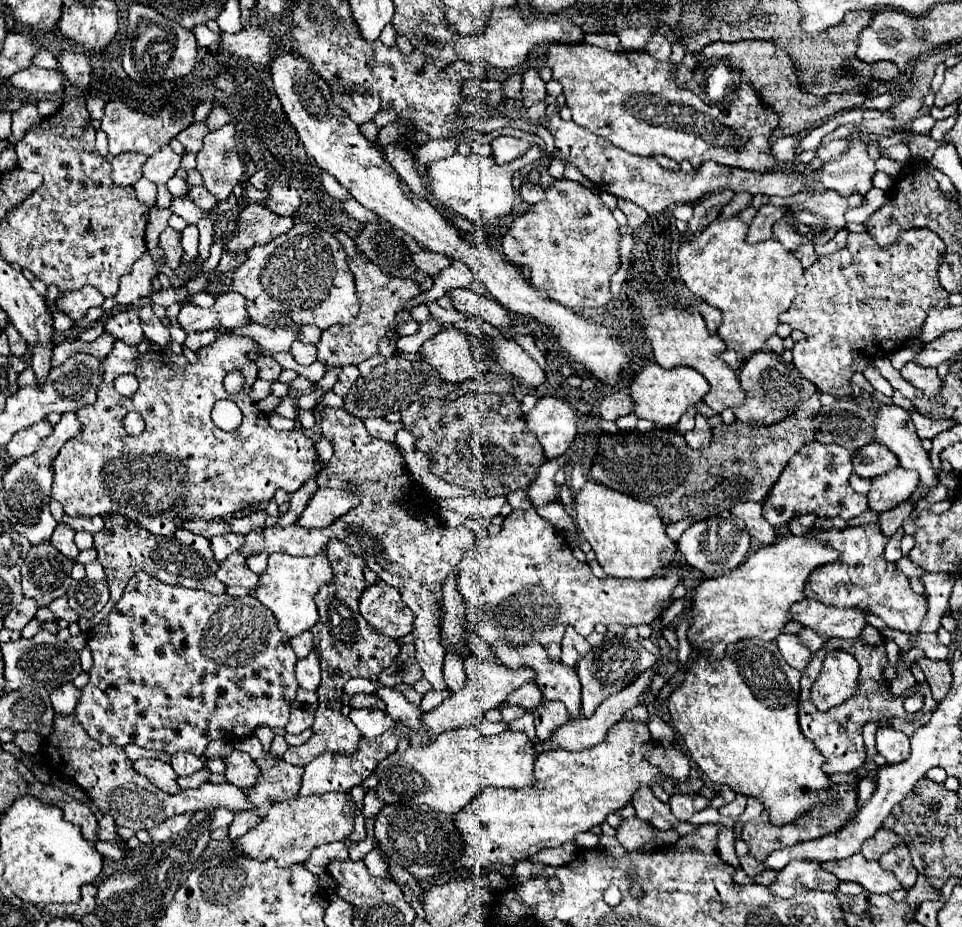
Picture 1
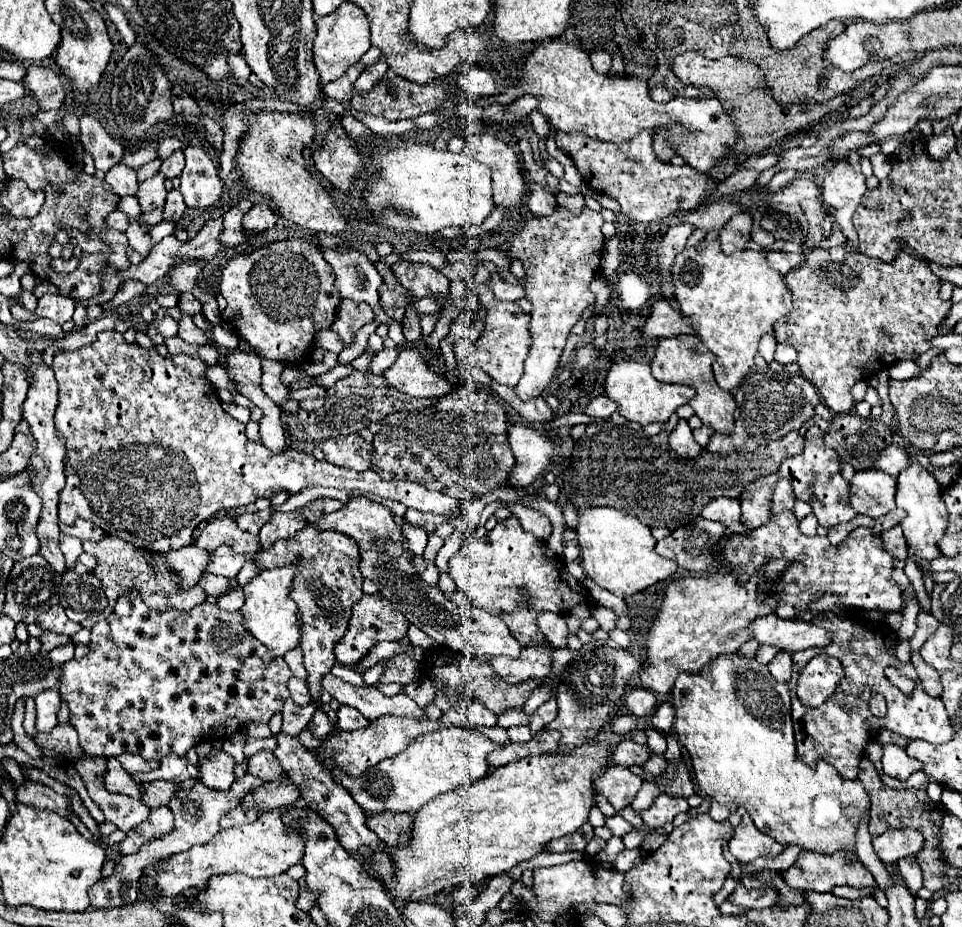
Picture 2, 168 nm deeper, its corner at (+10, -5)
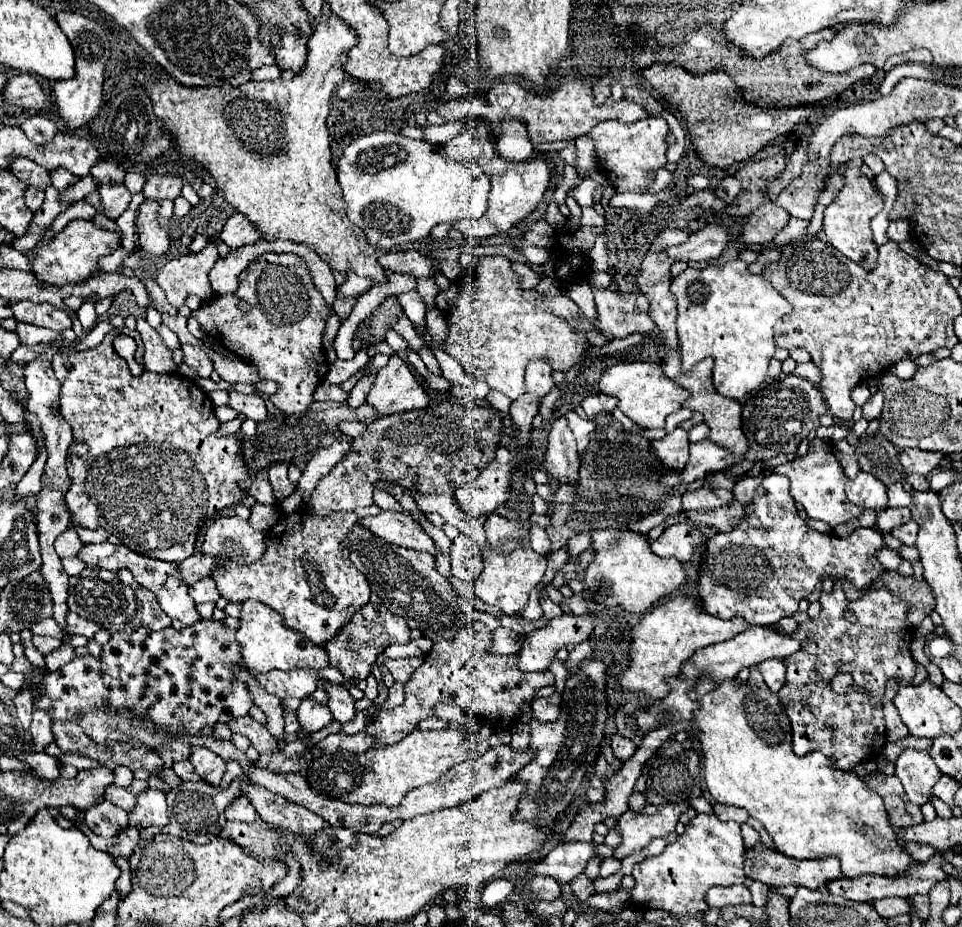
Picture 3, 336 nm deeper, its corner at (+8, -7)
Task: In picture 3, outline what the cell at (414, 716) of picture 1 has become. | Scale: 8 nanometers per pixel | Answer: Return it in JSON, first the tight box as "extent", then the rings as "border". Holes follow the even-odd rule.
{"extent":[236,601,328,673],"border":[[[246,601],[242,603],[242,611],[238,619],[240,619],[240,627],[236,629],[236,641],[240,645],[244,665],[252,673],[268,673],[272,669],[292,671],[292,669],[326,669],[328,667],[326,651],[314,645],[310,639],[306,639],[306,635],[284,627],[282,617],[276,611],[270,611],[270,607],[258,601]]]}

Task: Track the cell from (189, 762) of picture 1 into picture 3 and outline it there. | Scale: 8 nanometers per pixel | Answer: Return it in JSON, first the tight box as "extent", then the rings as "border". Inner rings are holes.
{"extent":[172,761,202,781],"border":[[[180,761],[180,763],[174,763],[172,769],[176,771],[176,775],[182,779],[182,781],[202,781],[200,775],[194,771],[192,763],[190,761]]]}

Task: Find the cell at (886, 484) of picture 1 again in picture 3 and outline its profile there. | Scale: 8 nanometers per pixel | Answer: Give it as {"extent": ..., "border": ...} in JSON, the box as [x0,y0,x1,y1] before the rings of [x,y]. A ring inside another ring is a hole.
{"extent":[846,471,888,509],"border":[[[860,471],[852,481],[846,483],[846,495],[848,499],[864,509],[886,509],[888,497],[886,497],[886,485],[878,481],[874,475]]]}

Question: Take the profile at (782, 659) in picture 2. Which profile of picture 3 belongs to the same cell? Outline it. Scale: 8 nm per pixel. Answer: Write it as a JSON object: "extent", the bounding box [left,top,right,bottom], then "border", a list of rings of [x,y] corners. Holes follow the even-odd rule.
{"extent":[758,659,786,691],"border":[[[766,659],[766,663],[758,665],[758,671],[762,673],[766,685],[770,687],[770,691],[778,691],[784,685],[784,675],[786,675],[786,667],[782,663],[782,659]]]}

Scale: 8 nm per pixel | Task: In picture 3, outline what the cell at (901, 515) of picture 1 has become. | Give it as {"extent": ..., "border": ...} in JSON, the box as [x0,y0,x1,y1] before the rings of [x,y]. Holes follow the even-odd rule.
{"extent":[876,507,910,531],"border":[[[898,507],[898,509],[884,509],[884,511],[878,511],[878,523],[876,527],[880,531],[892,531],[904,523],[910,521],[910,509],[908,507]]]}

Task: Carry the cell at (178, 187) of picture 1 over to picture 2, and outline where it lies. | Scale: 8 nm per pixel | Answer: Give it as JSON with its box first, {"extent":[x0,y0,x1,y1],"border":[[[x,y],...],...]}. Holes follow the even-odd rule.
{"extent":[150,221,176,243],"border":[[[162,221],[162,223],[158,223],[156,227],[150,229],[150,233],[152,233],[152,241],[154,241],[154,243],[162,241],[166,235],[172,235],[174,229],[176,229],[176,223],[174,223],[174,221]]]}

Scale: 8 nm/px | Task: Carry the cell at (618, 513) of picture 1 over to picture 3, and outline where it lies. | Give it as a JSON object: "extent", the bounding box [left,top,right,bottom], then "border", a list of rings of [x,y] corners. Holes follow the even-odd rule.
{"extent":[584,529,686,613],"border":[[[602,529],[592,531],[592,547],[596,549],[594,561],[590,563],[584,585],[590,597],[604,607],[618,607],[628,613],[646,613],[662,597],[678,591],[686,583],[686,573],[678,559],[662,559],[648,547],[648,539],[632,531]],[[614,539],[620,539],[614,545]]]}

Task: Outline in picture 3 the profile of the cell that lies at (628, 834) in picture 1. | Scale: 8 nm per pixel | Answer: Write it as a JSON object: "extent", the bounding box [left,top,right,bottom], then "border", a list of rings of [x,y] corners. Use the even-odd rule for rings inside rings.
{"extent":[600,857,620,877],"border":[[[608,857],[608,859],[602,859],[600,861],[600,877],[610,877],[612,873],[616,873],[620,869],[620,861],[614,859],[614,857]]]}

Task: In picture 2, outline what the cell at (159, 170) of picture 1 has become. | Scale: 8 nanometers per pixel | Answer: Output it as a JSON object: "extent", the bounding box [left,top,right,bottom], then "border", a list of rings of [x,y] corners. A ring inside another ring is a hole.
{"extent":[138,171,166,211],"border":[[[158,171],[150,179],[140,183],[138,195],[142,211],[152,211],[156,207],[162,207],[166,201],[166,189],[164,189],[164,175]]]}

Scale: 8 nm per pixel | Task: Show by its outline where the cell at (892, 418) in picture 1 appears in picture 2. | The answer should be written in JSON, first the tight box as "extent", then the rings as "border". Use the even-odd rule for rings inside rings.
{"extent":[896,459,946,571],"border":[[[910,459],[910,465],[898,475],[898,491],[896,491],[896,505],[900,509],[904,509],[908,515],[906,519],[900,523],[904,529],[904,537],[910,545],[910,551],[922,561],[922,569],[928,571],[928,563],[934,557],[940,557],[940,551],[936,547],[936,543],[940,541],[940,537],[946,531],[946,505],[942,501],[942,491],[936,483],[934,477],[930,477],[930,473],[914,459]]]}

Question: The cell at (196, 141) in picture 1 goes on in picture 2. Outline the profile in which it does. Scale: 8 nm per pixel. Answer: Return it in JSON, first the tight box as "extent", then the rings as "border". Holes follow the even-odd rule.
{"extent":[160,149,184,179],"border":[[[176,149],[168,159],[164,159],[160,173],[166,179],[174,179],[174,177],[180,177],[182,169],[184,169],[184,153],[182,153],[182,149]]]}

